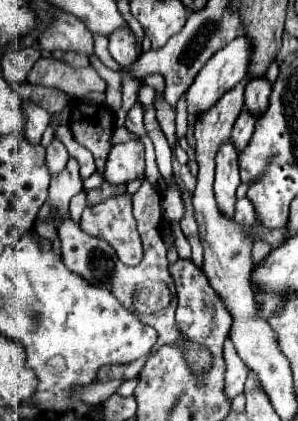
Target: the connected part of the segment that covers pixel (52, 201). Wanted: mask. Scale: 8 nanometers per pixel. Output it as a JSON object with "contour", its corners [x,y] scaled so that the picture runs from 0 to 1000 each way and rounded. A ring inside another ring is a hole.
{"contour":[[[232,375],[218,404],[171,423],[164,466],[131,499],[131,523],[178,527],[185,537],[198,537],[211,518],[232,518],[232,475],[272,451],[279,432],[265,423],[265,390],[252,375]]]}

